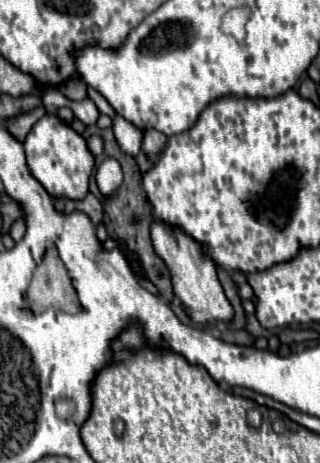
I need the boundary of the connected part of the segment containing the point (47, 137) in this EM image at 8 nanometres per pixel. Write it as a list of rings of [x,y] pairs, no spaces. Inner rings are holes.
[[[45,114],[29,132],[23,142],[27,154],[27,166],[31,174],[51,192],[51,196],[65,198],[83,198],[89,188],[89,176],[95,164],[93,154],[87,150],[85,138],[77,134],[71,126],[59,120],[55,114]]]

